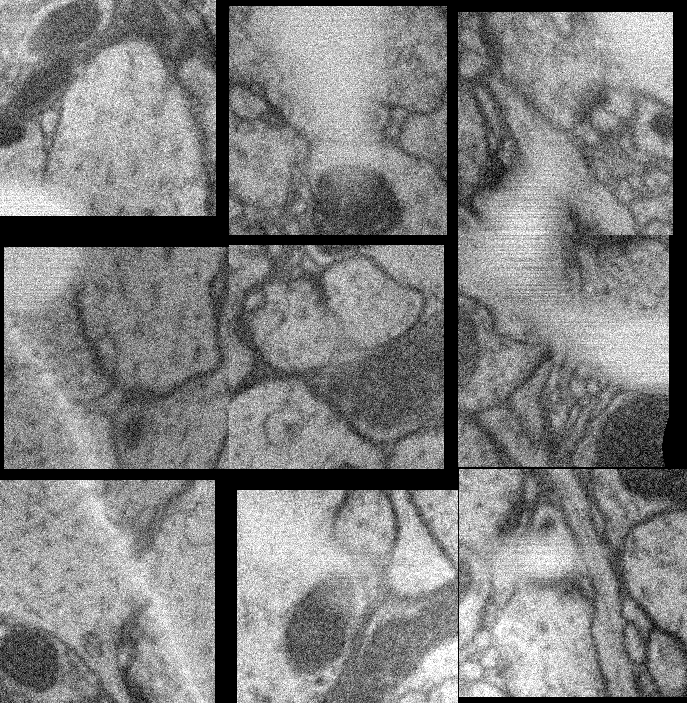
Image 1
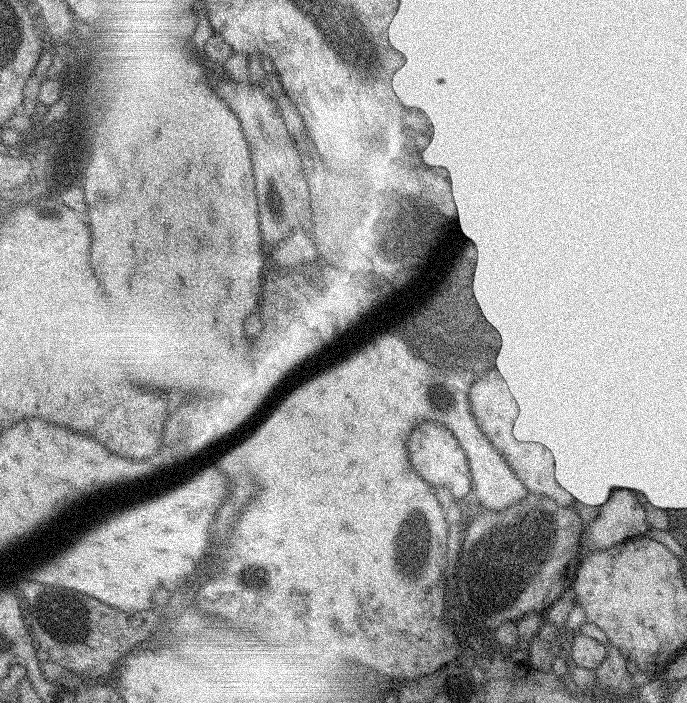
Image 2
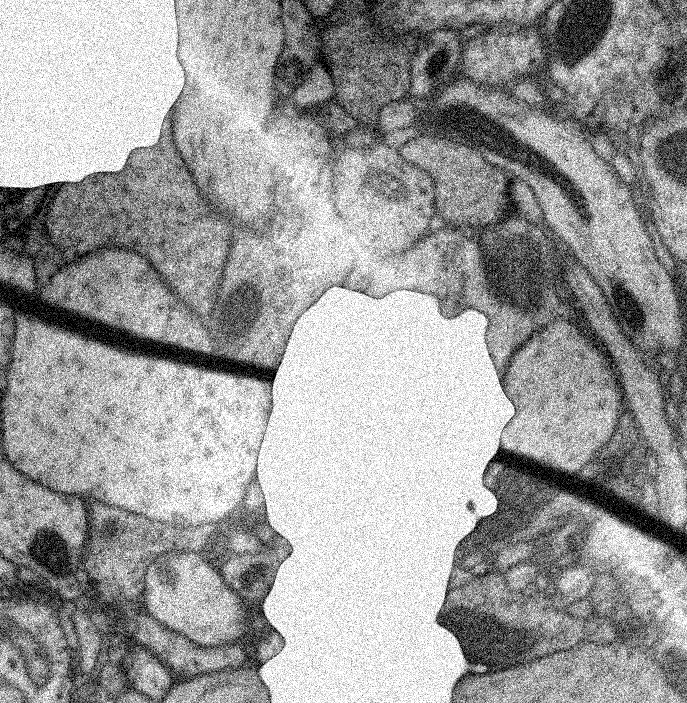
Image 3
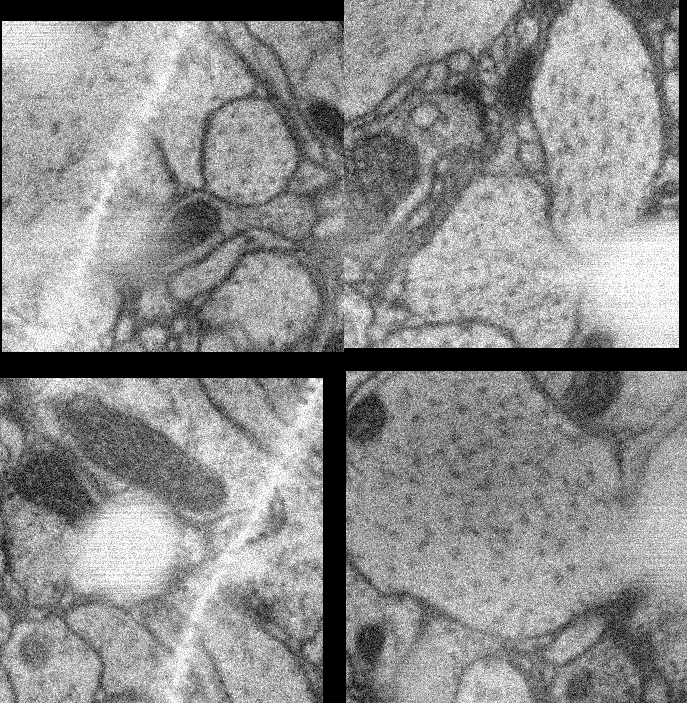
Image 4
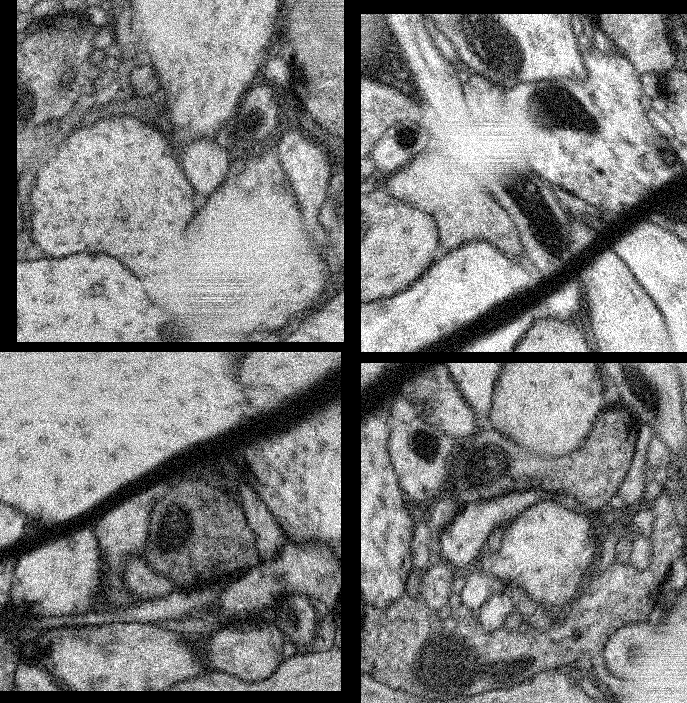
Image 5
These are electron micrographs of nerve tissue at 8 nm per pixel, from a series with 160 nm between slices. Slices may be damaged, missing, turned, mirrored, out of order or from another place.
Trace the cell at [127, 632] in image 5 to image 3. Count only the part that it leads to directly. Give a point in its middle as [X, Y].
[174, 651]

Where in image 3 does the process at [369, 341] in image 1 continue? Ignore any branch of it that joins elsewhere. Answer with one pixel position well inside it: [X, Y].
[470, 193]

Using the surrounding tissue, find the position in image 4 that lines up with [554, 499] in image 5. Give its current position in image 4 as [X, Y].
[268, 235]

